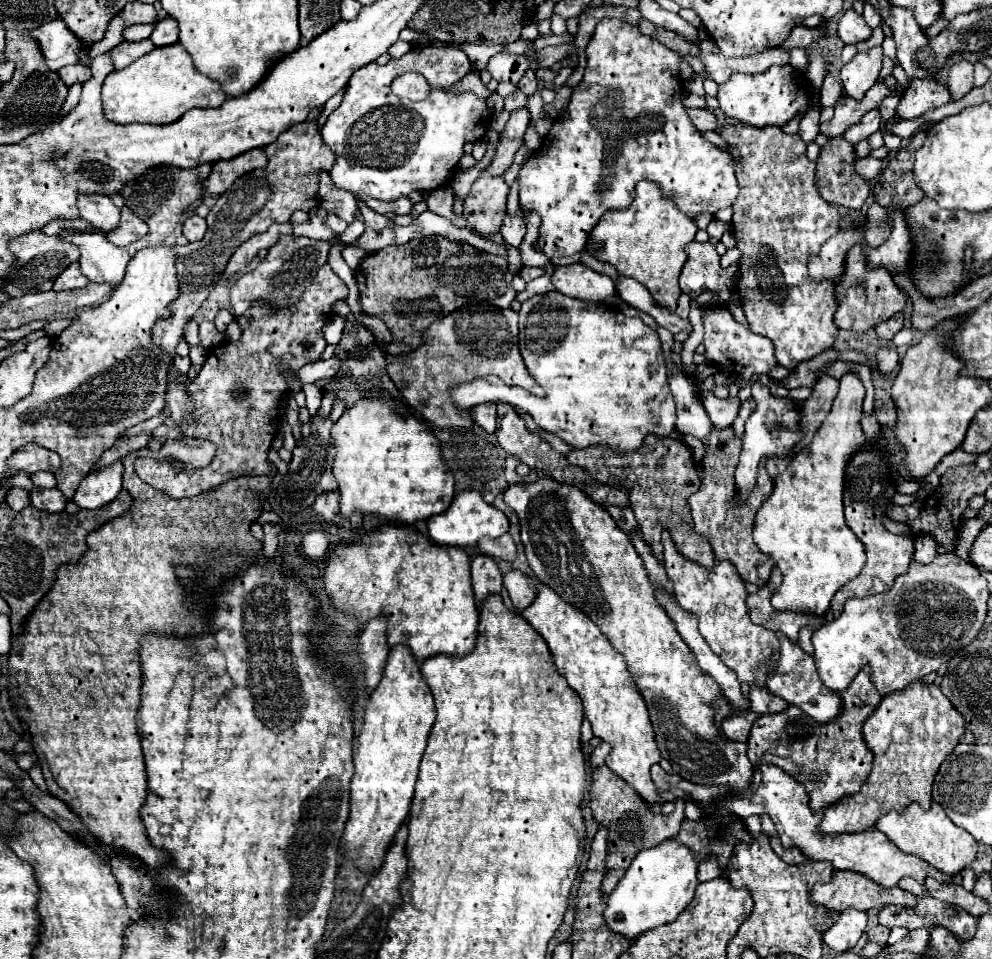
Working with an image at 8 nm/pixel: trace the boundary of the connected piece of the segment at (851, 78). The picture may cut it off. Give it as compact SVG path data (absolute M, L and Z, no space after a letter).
M882 46L856 54L848 64L844 64L840 78L848 96L854 100L862 100L864 94L878 82L880 68L882 68Z

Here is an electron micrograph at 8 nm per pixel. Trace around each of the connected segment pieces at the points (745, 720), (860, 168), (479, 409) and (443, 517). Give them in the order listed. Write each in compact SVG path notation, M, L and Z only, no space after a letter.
M748 710L748 712L740 712L740 716L732 716L728 720L724 720L722 724L722 730L724 734L730 738L730 740L736 740L736 742L748 742L748 734L750 734L750 728L756 720L756 712Z
M854 152L854 160L855 170L867 181L874 180L876 172L882 170L882 162L872 156L858 158Z
M486 402L486 404L478 404L472 410L472 418L478 426L482 426L488 434L494 434L496 430L496 404L494 402Z
M462 490L454 496L448 512L442 512L440 516L432 516L432 520L428 520L428 532L430 532L430 538L440 546L466 548L466 546L474 546L482 536L498 538L506 534L508 518L504 512L488 504L478 490Z

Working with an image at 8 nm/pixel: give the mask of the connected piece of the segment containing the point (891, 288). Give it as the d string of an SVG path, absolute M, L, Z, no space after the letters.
M858 246L850 250L846 266L848 268L846 268L844 280L840 280L836 286L838 310L834 314L834 324L838 328L852 330L852 332L866 332L870 328L876 328L882 320L888 320L894 314L904 310L906 296L894 284L890 272L884 268L866 268L866 258L862 256Z

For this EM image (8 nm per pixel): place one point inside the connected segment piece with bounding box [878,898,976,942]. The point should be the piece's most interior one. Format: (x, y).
(929, 912)

